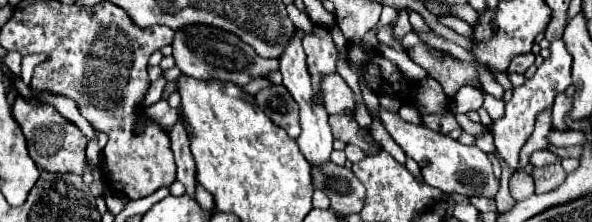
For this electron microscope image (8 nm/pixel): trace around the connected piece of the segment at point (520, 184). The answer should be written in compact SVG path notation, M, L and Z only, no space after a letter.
M523 169L513 173L511 179L509 179L509 189L511 189L511 195L515 201L519 199L529 199L531 193L535 193L535 183L531 179L529 173L525 173Z

